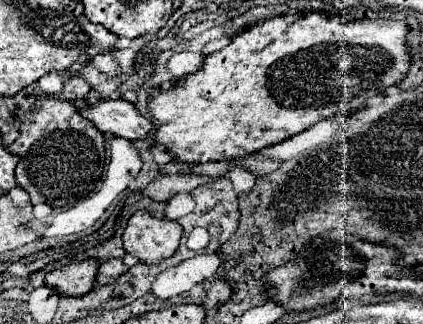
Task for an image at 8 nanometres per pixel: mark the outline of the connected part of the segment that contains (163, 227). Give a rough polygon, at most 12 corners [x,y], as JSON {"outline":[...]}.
{"outline":[[137,211],[123,233],[125,251],[155,265],[181,241],[177,221]]}

